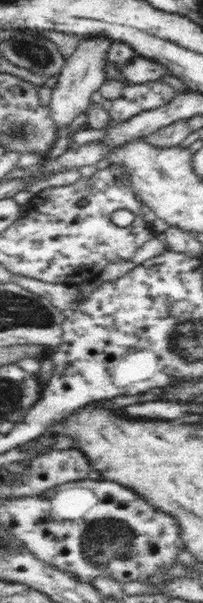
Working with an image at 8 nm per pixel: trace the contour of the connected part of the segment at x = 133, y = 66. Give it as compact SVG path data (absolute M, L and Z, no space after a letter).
M140 55L134 57L128 66L123 66L122 68L110 64L107 59L105 73L106 79L126 78L131 84L162 81L166 75L170 74L164 65Z

